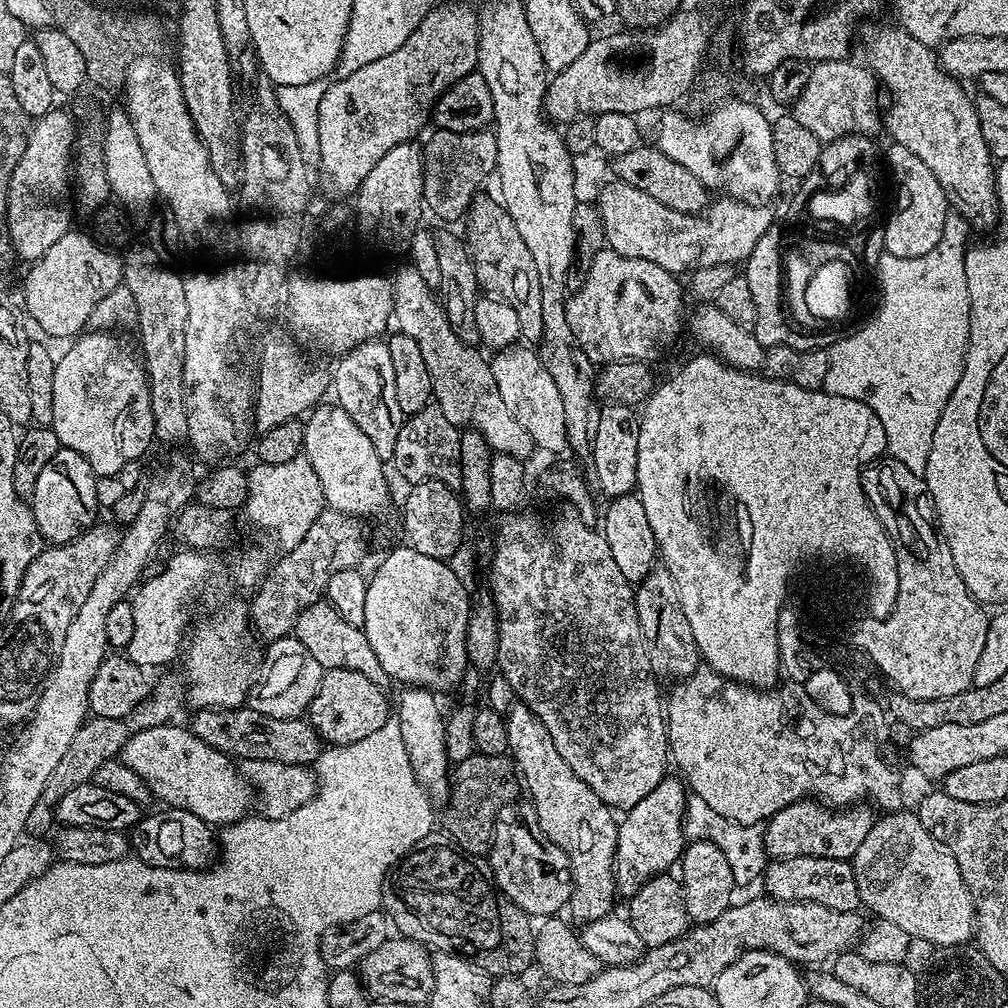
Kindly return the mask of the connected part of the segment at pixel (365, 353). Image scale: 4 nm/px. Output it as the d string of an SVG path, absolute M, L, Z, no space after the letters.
M383 339L367 340L348 349L334 365L332 384L340 391L338 403L341 408L358 422L358 430L370 438L374 450L378 450L381 460L392 460L398 434L406 419L402 406L398 406L398 397L394 391L394 366L390 366L390 350Z

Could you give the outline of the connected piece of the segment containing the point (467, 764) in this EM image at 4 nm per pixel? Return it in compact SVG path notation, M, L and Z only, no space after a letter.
M507 755L463 757L451 769L450 791L446 797L448 809L444 812L447 835L470 856L484 856L492 842L492 830L501 815L500 807L512 800L516 784L512 781L514 768Z

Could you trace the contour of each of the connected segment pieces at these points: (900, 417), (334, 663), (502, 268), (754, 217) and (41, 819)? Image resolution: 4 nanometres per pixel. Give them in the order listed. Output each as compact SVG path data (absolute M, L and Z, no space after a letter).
M952 214L949 215L942 230L942 238L938 238L938 246L934 246L934 250L929 250L918 258L898 258L884 252L878 265L881 296L876 317L865 328L857 327L854 334L835 340L827 347L830 370L826 370L823 391L866 402L866 406L870 406L870 410L878 414L882 430L886 430L887 455L902 462L902 466L908 467L915 476L923 476L926 470L926 461L930 459L930 442L934 442L938 418L942 418L949 392L954 390L954 386L958 386L962 378L964 359L968 353L970 290L966 290L964 261L970 247L968 231L968 221L959 214Z
M321 598L316 604L302 610L302 614L298 614L294 636L302 642L302 646L306 646L306 650L310 650L310 654L314 654L314 658L318 658L318 662L326 670L329 668L358 670L358 674L366 674L366 678L370 678L370 682L374 682L379 688L389 687L390 678L378 663L370 642L366 642L363 627L346 622L346 618L342 618L342 614L338 614L338 610L334 610L334 606L329 604L327 599Z
M479 192L471 200L464 226L468 230L466 247L476 271L477 285L485 293L495 294L514 306L521 337L525 341L532 340L528 342L539 342L542 338L542 286L538 286L538 270L534 267L530 249L526 247L522 234L518 234L518 226L509 212L494 196L492 198L486 192Z
M612 179L596 201L603 220L604 238L611 251L626 258L642 258L673 274L691 273L700 267L735 266L744 262L754 244L774 223L769 205L719 197L702 213L671 210L650 194L629 183Z
M179 675L176 676L164 676L157 684L155 681L148 699L142 701L132 711L130 717L132 725L129 728L127 719L115 720L114 718L102 718L101 716L92 716L85 719L84 725L78 730L78 734L74 734L70 746L66 749L66 754L62 754L58 766L54 766L54 774L50 774L38 802L34 802L34 810L30 810L30 818L26 818L26 829L33 837L44 838L47 837L48 831L50 831L49 833L53 831L52 824L54 825L56 803L64 795L70 790L74 790L74 786L89 783L94 770L98 770L98 766L102 766L102 762L119 757L121 749L124 748L124 743L128 741L130 728L132 732L137 732L138 730L146 730L150 726L162 726L175 717L172 715L180 707L182 709L185 707L186 684Z

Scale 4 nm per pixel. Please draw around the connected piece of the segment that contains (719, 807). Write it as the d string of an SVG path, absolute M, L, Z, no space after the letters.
M701 666L687 680L677 683L669 696L667 693L668 751L675 767L676 764L680 767L679 775L686 781L691 795L703 798L717 814L722 814L722 818L730 818L730 822L757 826L763 825L778 810L805 798L815 798L829 806L852 806L873 796L877 809L899 809L900 776L884 758L890 730L876 726L876 732L866 732L866 764L856 762L856 768L830 768L832 710L814 699L808 688L800 684L782 684L767 690L749 688Z

